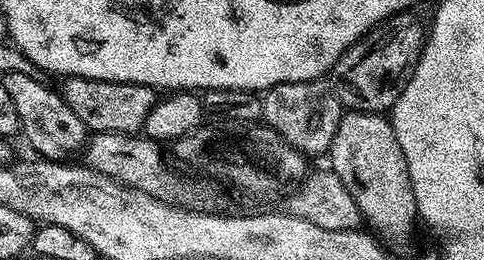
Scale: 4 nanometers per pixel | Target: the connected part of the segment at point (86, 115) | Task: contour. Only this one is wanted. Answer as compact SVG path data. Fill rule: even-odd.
M68 75L59 92L66 104L77 114L88 131L92 133L112 133L132 135L138 133L144 120L157 104L157 94L150 86L135 82L93 80L87 77Z

